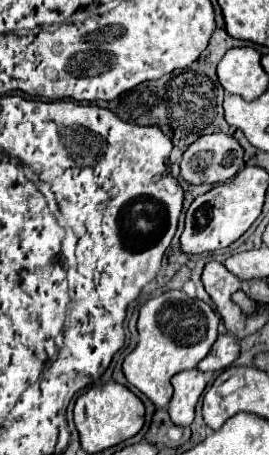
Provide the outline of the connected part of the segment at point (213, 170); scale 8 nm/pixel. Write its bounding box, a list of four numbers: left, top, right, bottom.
[180,134,244,184]

